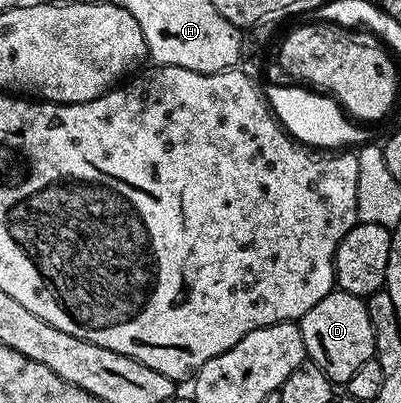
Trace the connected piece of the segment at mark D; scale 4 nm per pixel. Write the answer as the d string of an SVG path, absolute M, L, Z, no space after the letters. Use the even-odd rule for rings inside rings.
M337 288L330 291L316 308L300 319L302 339L309 361L314 362L335 384L345 384L368 359L374 357L374 333L372 320L368 320L368 308L363 299Z

